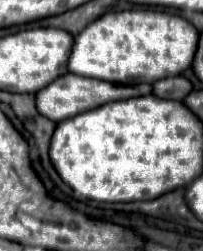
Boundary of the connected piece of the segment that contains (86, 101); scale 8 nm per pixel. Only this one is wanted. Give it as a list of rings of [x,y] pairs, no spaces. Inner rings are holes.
[[[67,74],[51,82],[47,88],[37,92],[37,108],[43,116],[47,116],[53,122],[61,122],[65,118],[73,118],[85,110],[93,110],[105,102],[115,102],[115,100],[125,100],[133,96],[147,96],[153,92],[151,84],[133,84],[133,86],[121,86],[121,84],[111,84],[111,82],[101,82],[93,78],[81,78],[75,74]]]

